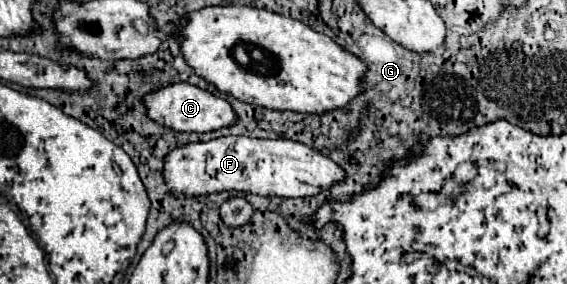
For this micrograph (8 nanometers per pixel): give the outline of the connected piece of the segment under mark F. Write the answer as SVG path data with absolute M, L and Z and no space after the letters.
M225 136L181 146L167 156L163 176L167 188L179 196L237 190L271 198L303 198L329 190L335 182L345 182L345 170L311 146L293 140L257 140L245 136Z

